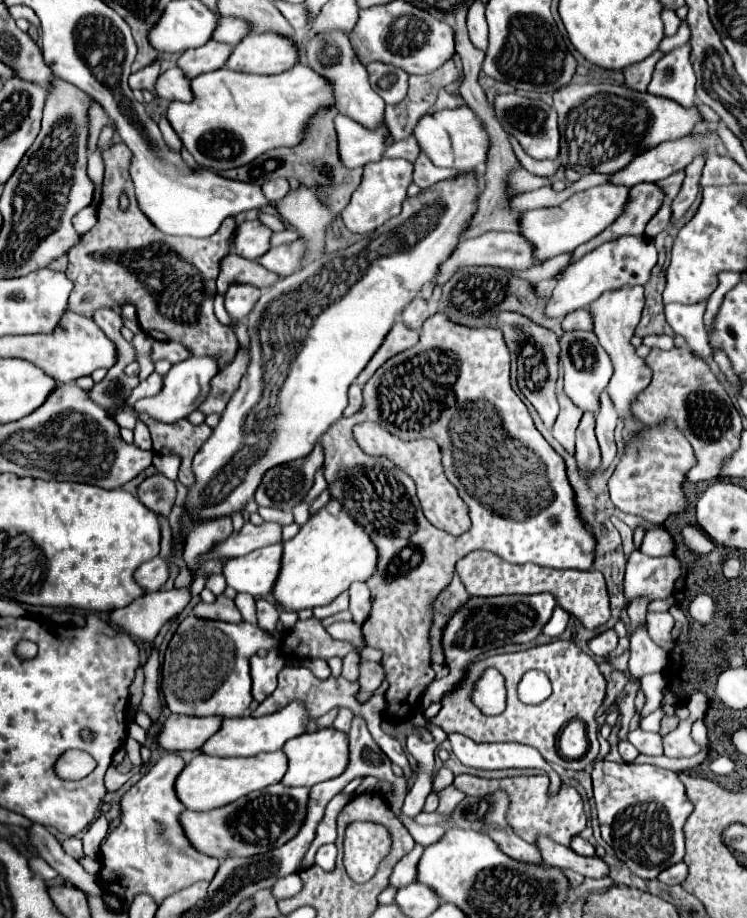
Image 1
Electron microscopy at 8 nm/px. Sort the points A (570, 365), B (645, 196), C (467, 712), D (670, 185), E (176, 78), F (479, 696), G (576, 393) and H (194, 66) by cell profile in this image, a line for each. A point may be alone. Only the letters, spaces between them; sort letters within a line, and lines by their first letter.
A G
B
C
D
E
F
H

